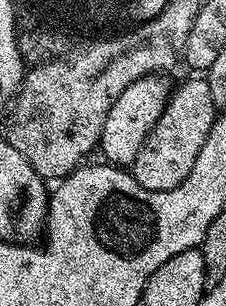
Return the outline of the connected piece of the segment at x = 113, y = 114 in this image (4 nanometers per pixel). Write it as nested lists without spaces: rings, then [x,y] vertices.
[[[163,73],[141,77],[133,81],[133,85],[129,85],[129,89],[125,89],[125,93],[117,97],[117,101],[113,101],[113,109],[109,109],[105,125],[99,134],[98,146],[98,150],[103,151],[104,157],[107,158],[104,160],[108,164],[124,169],[130,168],[141,145],[147,140],[153,125],[157,125],[168,99],[171,98],[173,83],[170,83],[167,77]]]

